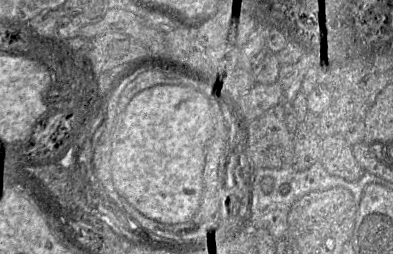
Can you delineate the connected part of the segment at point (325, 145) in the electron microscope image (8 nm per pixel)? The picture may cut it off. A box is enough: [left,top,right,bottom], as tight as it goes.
[321,135,365,181]

